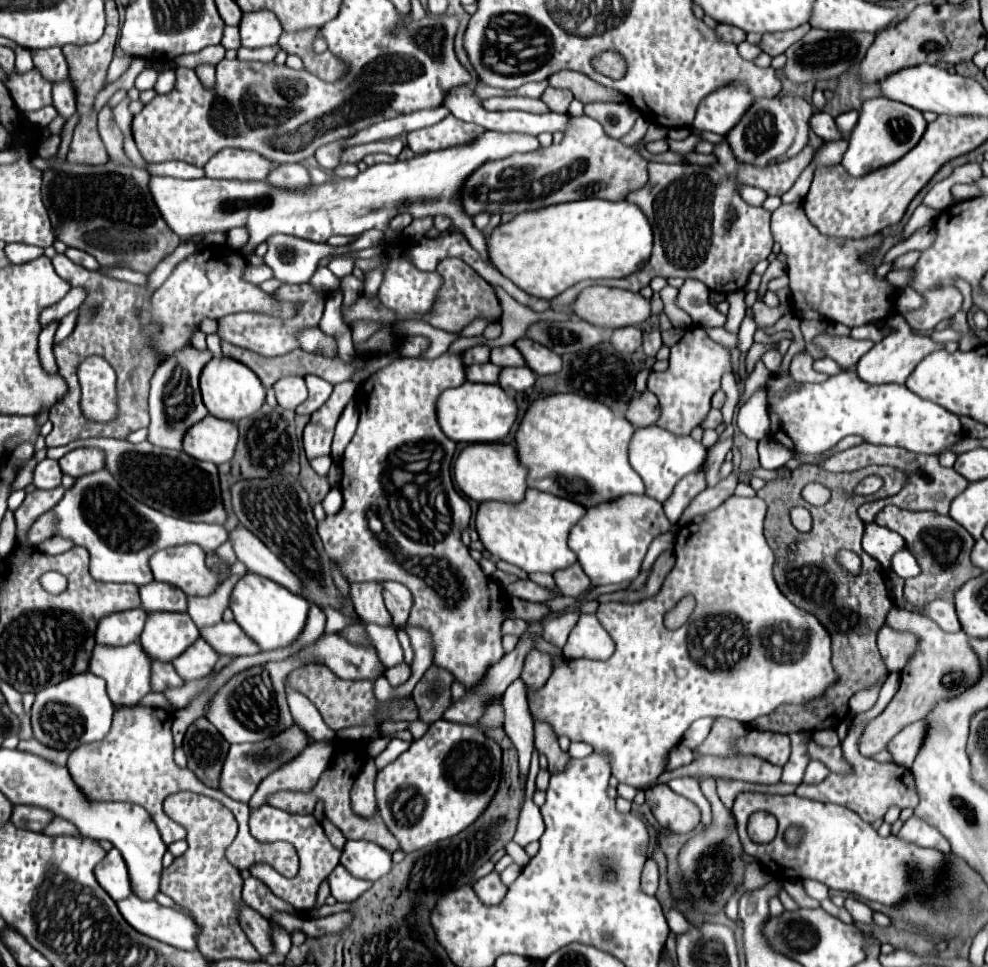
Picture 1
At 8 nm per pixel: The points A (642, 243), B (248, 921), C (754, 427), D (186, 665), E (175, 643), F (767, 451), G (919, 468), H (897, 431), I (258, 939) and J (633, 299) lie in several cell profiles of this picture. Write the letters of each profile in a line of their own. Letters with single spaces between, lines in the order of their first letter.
A
B I
C
D
E
F
G
H
J

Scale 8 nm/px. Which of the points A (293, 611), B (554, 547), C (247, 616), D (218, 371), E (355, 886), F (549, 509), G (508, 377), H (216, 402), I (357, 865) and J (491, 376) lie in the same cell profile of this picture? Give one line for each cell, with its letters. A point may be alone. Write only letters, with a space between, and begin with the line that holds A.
A C
B F
D H
E
G
I
J

